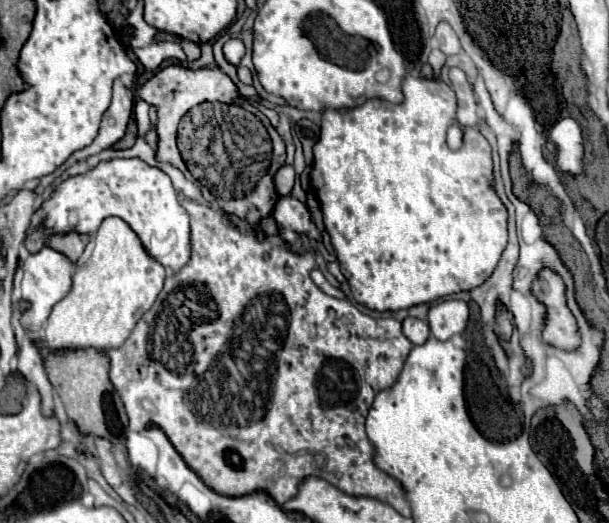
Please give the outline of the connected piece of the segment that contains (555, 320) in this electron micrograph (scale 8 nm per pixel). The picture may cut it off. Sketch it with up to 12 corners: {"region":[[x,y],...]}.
{"region":[[544,266],[532,282],[546,306],[542,338],[578,350],[578,322],[566,304],[566,284]]}

